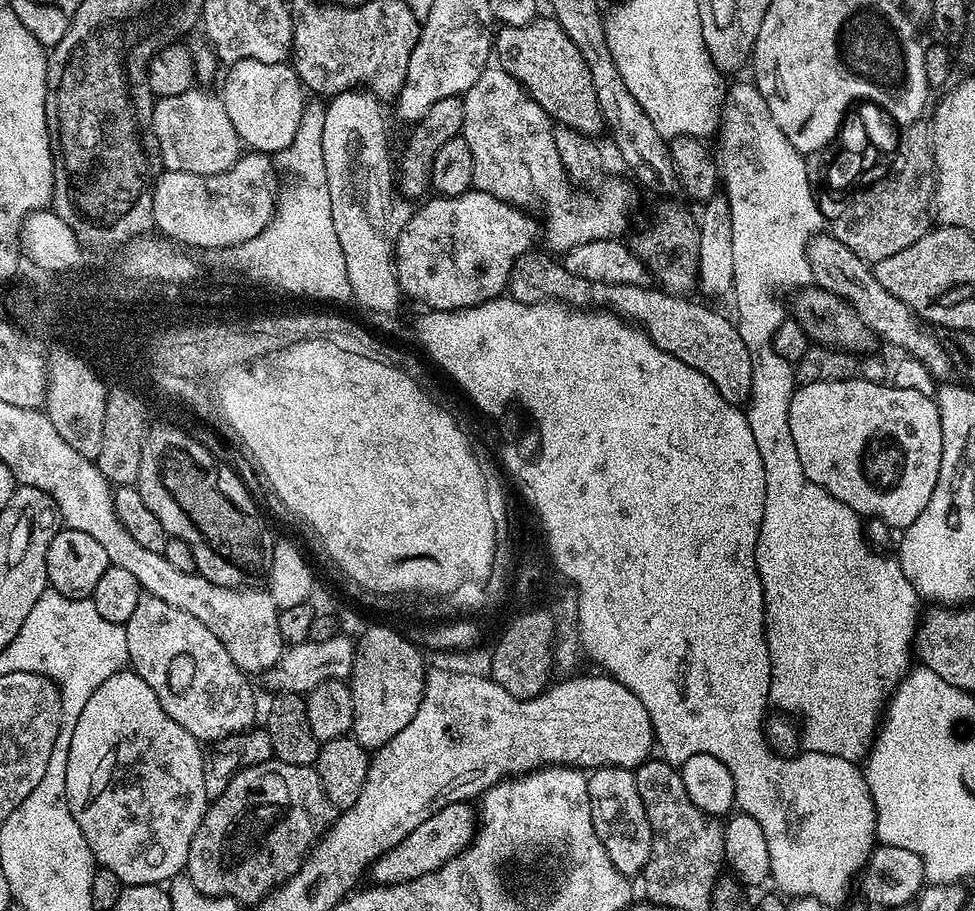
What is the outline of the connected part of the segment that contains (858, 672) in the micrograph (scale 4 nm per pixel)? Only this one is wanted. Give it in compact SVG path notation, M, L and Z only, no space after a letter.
M755 83L727 85L727 92L724 104L721 106L720 127L718 139L720 138L720 152L718 148L718 173L722 181L722 192L729 200L731 229L733 230L733 252L734 252L734 276L731 295L736 296L736 316L734 323L738 334L742 334L742 342L746 342L746 351L750 354L752 363L752 385L746 405L746 415L750 431L754 433L754 443L758 445L758 454L762 454L762 470L766 470L766 506L762 514L762 526L758 530L758 542L756 543L756 565L758 566L758 578L762 582L762 594L764 595L764 629L766 630L766 642L768 643L768 653L770 654L770 694L769 701L781 708L781 713L797 712L798 719L798 740L804 752L817 752L818 754L830 754L834 758L846 758L853 762L860 762L868 755L869 748L872 747L873 740L880 726L882 713L900 681L908 675L910 665L914 660L914 645L918 640L918 625L922 615L921 597L916 595L914 586L902 574L902 566L899 559L888 556L879 556L872 552L870 545L864 541L864 528L860 513L855 512L846 502L838 502L822 486L810 482L806 478L806 470L802 470L802 462L798 462L798 450L794 450L794 438L790 438L790 402L792 394L798 384L798 377L794 371L794 365L782 358L772 345L774 330L782 326L786 319L786 308L776 301L776 292L784 292L787 288L799 290L807 288L813 283L810 262L807 260L808 245L814 236L825 227L826 216L820 213L820 208L816 205L816 196L812 193L812 184L808 181L808 168L804 165L805 157L778 130L778 122L768 109L766 98L762 98L760 91L756 89Z

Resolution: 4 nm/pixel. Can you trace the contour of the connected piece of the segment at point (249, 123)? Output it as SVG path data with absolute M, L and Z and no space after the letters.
M239 60L231 64L225 72L228 73L224 76L224 92L222 91L224 109L226 110L226 114L230 114L230 122L234 122L234 130L240 135L241 141L243 141L251 151L267 152L269 154L275 154L283 150L286 146L290 146L290 142L294 142L294 134L298 134L298 122L302 122L302 114L304 113L306 103L306 89L304 85L300 83L298 74L291 63L267 64L266 62L254 62L253 60Z

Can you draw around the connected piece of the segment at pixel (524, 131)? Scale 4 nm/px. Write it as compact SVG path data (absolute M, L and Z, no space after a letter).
M489 66L485 68L484 73L478 78L478 82L474 82L474 86L470 86L470 90L464 93L462 97L464 101L464 130L463 137L466 146L470 146L470 158L474 158L474 178L472 179L472 188L478 192L485 192L494 198L498 198L507 204L513 204L515 208L523 208L532 210L535 204L540 204L540 208L544 211L544 224L542 220L542 240L549 244L547 247L553 253L563 254L568 252L574 246L585 244L586 242L594 242L595 240L615 240L623 237L624 231L628 228L628 208L632 208L636 204L636 196L632 193L633 185L627 184L624 180L608 180L605 184L600 184L596 188L596 192L572 192L574 188L573 181L570 179L566 169L564 169L562 158L559 157L558 148L555 146L554 134L552 133L554 121L552 117L546 114L546 110L542 110L542 106L538 106L538 102L534 102L534 98L528 96L528 92L517 82L510 74L506 74L506 70L499 66Z

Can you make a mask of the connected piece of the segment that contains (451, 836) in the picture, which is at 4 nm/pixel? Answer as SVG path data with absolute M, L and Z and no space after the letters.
M471 803L448 804L442 810L438 810L438 814L430 814L430 818L422 822L422 826L410 830L410 834L406 834L406 838L402 838L398 846L383 852L372 863L370 876L373 876L376 879L373 881L380 886L422 878L450 862L450 858L454 858L459 852L466 851L476 836L477 827L478 812Z

